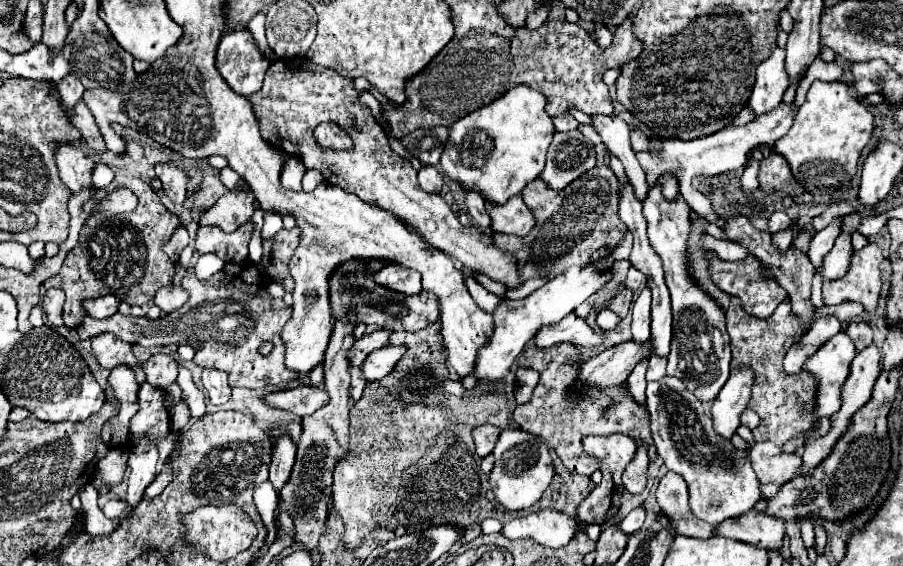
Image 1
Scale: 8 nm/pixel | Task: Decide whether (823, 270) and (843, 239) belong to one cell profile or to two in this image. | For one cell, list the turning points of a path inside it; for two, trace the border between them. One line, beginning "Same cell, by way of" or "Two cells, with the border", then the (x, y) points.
Same cell, by way of (835, 257)

